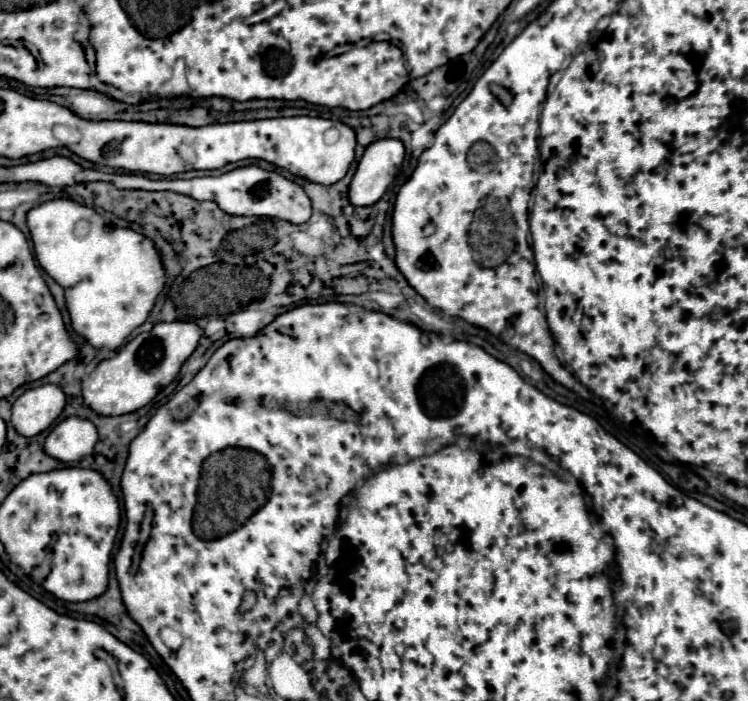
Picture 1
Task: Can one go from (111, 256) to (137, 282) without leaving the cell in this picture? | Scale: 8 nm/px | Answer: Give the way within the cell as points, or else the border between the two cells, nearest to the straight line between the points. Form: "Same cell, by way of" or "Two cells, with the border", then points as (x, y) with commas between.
Same cell, by way of (130, 265)

